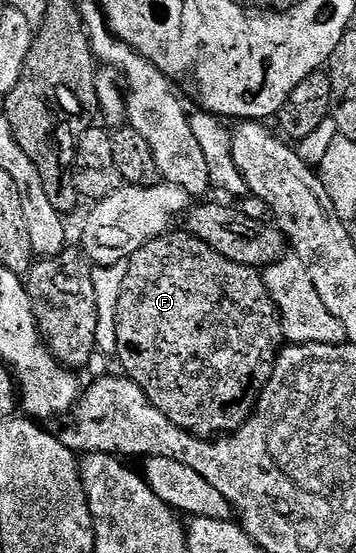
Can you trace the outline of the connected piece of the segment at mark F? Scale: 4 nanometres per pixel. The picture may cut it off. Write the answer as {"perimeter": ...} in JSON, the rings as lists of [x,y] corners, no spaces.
{"perimeter":[[[170,231],[147,242],[143,247],[139,247],[139,251],[135,251],[135,255],[129,258],[127,268],[129,270],[121,277],[121,293],[117,308],[117,352],[115,354],[116,360],[121,360],[121,365],[125,368],[122,369],[124,376],[129,377],[138,387],[144,389],[147,399],[151,399],[151,403],[159,407],[159,411],[163,411],[163,415],[167,415],[167,419],[171,419],[175,427],[186,429],[188,433],[194,433],[196,437],[216,439],[242,429],[253,416],[257,400],[261,398],[261,392],[265,390],[271,379],[277,356],[280,355],[286,344],[285,332],[281,326],[281,313],[267,291],[264,276],[258,270],[246,265],[231,263],[231,259],[219,255],[215,247],[207,247],[203,239],[195,239],[184,231]]]}

